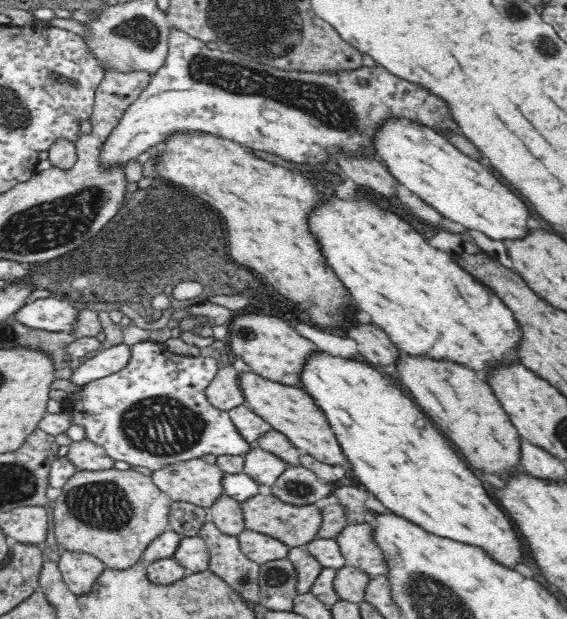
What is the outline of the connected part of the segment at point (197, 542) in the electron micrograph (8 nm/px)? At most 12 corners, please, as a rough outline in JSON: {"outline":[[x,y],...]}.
{"outline":[[198,535],[183,537],[172,558],[189,573],[209,569]]}

